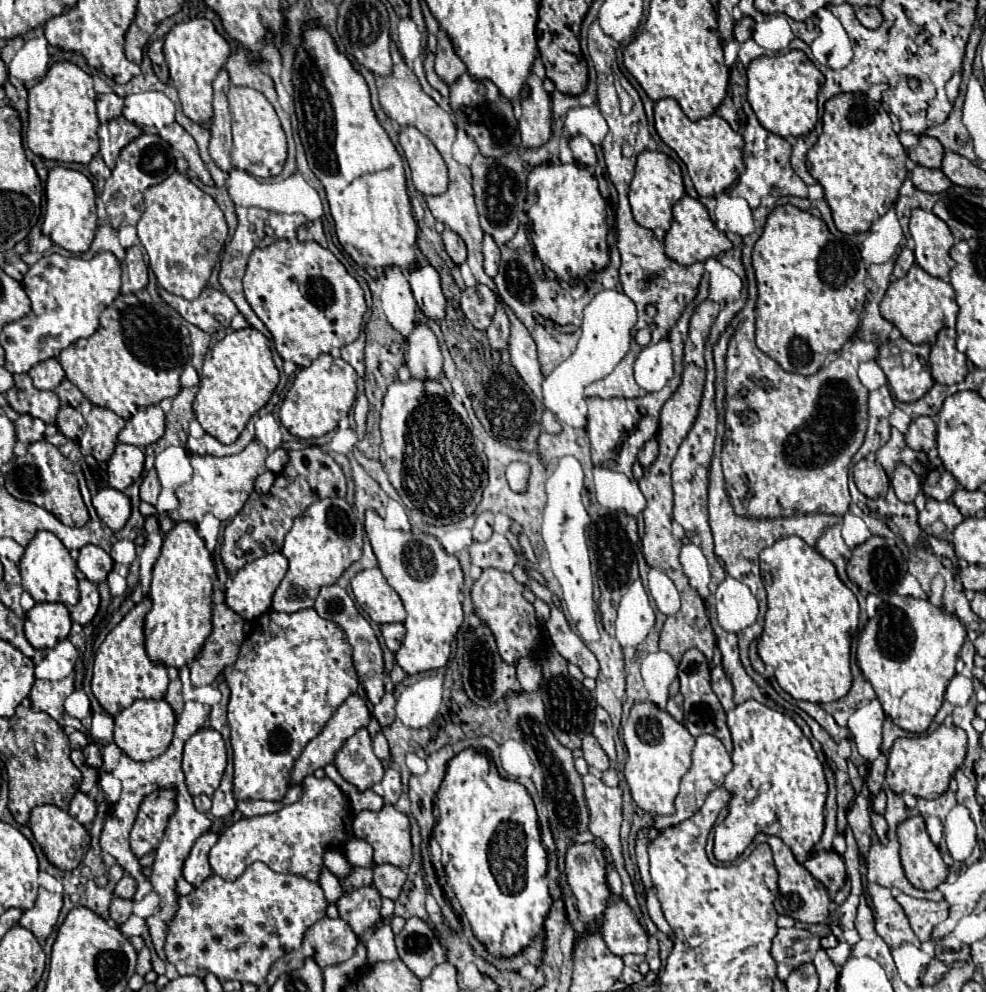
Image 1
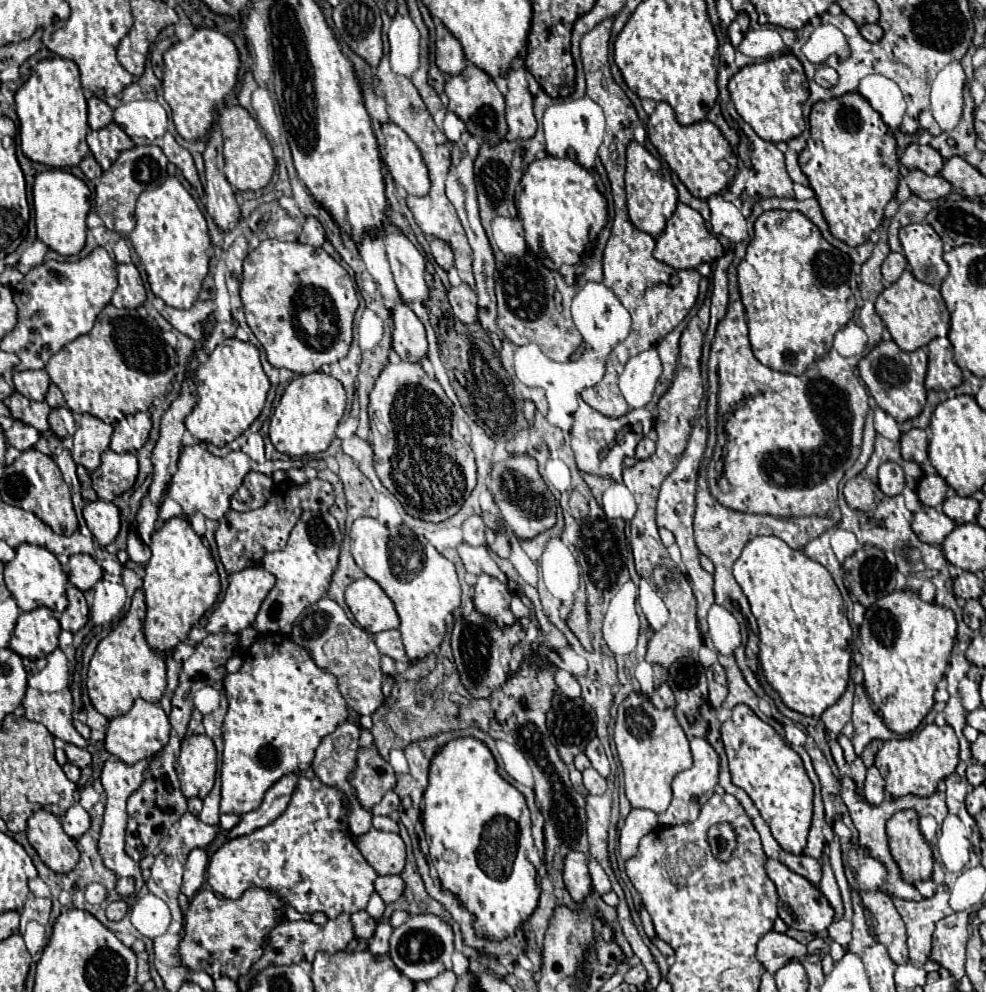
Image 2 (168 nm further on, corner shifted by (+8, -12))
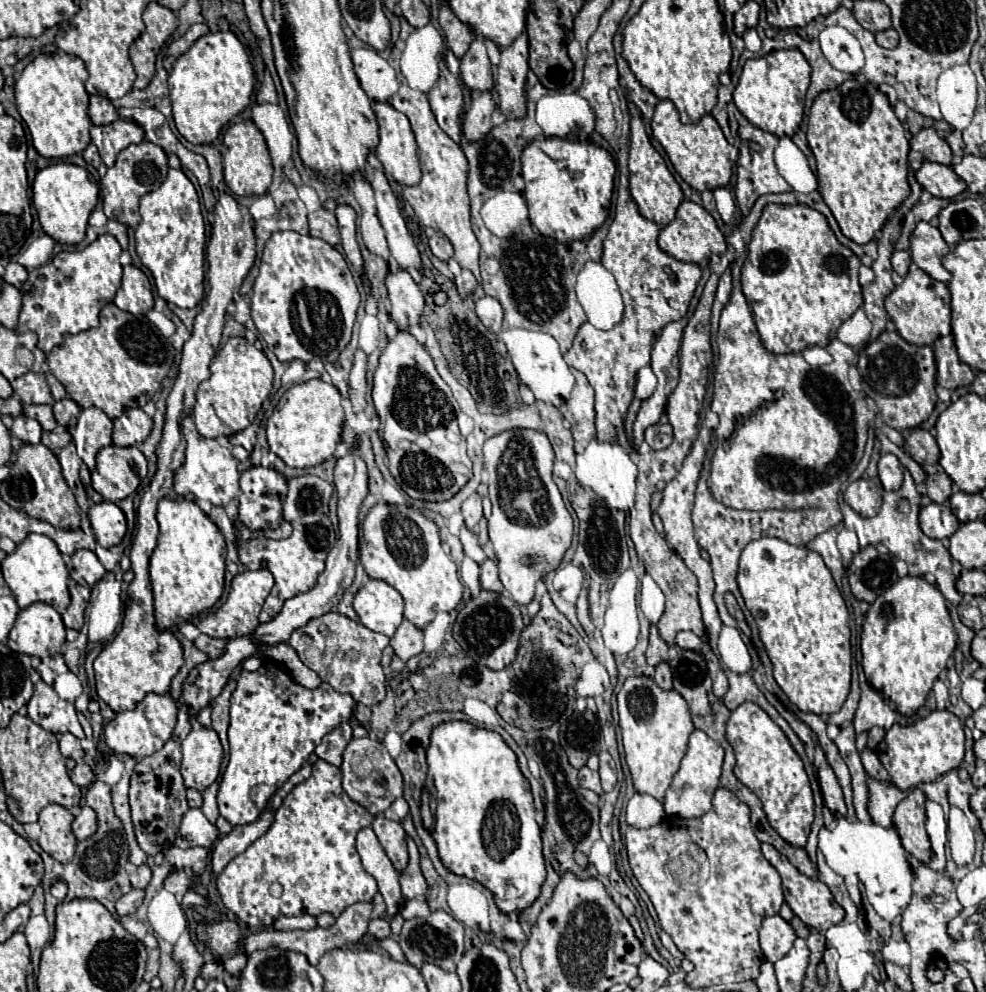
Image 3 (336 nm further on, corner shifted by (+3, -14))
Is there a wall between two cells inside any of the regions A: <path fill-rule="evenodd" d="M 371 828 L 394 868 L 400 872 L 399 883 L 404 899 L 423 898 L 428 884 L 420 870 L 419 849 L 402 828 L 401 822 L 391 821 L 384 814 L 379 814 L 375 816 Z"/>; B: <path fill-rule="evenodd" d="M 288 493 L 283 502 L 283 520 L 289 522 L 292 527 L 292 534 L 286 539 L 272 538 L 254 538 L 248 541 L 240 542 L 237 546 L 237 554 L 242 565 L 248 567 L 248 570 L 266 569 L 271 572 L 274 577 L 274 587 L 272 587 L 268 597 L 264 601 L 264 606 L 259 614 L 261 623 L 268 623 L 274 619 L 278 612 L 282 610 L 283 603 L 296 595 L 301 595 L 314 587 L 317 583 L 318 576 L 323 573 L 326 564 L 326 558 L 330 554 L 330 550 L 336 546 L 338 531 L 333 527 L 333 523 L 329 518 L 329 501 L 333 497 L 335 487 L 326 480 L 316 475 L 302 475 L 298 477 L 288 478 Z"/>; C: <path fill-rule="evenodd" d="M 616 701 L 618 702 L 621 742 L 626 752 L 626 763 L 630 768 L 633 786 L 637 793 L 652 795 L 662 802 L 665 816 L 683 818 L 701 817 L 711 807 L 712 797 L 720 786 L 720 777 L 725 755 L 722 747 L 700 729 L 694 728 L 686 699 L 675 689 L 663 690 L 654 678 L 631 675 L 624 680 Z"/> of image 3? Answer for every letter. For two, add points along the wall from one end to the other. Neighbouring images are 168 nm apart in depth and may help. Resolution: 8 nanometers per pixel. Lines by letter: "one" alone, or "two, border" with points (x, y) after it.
A: two, border (408, 835), (406, 838), (408, 861), (401, 872)
B: one
C: two, border (694, 728), (687, 738), (685, 752), (679, 767), (669, 780), (662, 801)

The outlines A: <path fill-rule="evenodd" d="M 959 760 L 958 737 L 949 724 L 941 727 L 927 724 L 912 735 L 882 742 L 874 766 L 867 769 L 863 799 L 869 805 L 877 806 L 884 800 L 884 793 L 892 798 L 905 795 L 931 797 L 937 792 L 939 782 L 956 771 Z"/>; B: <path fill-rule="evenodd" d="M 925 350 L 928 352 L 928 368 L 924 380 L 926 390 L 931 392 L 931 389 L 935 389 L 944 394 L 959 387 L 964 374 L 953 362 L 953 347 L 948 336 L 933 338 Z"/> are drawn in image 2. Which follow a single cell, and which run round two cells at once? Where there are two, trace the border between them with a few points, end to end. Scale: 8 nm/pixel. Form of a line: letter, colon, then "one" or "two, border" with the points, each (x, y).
A: two, border (874, 765), (883, 779), (883, 790), (885, 792)
B: one

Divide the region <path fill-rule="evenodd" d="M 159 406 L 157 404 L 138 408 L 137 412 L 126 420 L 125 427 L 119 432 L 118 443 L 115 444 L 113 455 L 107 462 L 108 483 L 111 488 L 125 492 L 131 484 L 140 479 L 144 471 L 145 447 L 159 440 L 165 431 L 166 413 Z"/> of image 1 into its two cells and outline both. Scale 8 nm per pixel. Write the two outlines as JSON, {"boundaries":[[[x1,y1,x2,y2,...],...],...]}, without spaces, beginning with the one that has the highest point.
{"boundaries":[[[160,405,141,407,126,420,125,427,119,432,118,442,135,445,142,450,157,441,165,431,166,413]],[[118,442,113,455,107,462,109,486,117,491,125,492,131,484,140,479,144,469,144,450,135,445]]]}

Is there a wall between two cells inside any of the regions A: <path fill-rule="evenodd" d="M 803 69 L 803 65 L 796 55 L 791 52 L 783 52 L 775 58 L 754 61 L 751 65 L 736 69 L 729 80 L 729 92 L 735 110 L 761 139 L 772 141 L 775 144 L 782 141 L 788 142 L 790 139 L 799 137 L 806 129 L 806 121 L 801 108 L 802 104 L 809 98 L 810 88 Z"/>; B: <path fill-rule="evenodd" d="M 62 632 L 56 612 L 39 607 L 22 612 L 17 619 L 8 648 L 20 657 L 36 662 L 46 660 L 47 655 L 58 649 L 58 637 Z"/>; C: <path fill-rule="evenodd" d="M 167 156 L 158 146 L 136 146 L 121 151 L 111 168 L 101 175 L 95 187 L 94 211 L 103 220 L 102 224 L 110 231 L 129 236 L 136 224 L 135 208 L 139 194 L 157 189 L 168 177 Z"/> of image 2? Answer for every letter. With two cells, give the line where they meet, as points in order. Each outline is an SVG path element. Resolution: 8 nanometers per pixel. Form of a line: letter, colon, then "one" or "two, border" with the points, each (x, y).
A: one
B: one
C: one

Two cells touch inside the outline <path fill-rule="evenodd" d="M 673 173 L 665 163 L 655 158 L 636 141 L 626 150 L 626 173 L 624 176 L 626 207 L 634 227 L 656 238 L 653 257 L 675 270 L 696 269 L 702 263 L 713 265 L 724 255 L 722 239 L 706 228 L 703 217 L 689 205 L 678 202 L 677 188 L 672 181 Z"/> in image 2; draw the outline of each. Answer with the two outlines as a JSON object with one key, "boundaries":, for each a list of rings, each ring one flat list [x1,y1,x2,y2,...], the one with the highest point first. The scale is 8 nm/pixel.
{"boundaries":[[[633,140,627,147,624,183,629,220,635,228,649,233,653,238,663,233,667,220,673,216,678,203,677,188,673,184,672,176,670,168,666,167,662,160,651,155,645,146]],[[677,203,673,216,667,220,665,230,656,238,653,257,661,263,665,263,675,270,696,269,702,263,713,265,716,259,724,255,726,247,721,247,722,239,714,236,706,228,703,217,689,205]]]}

